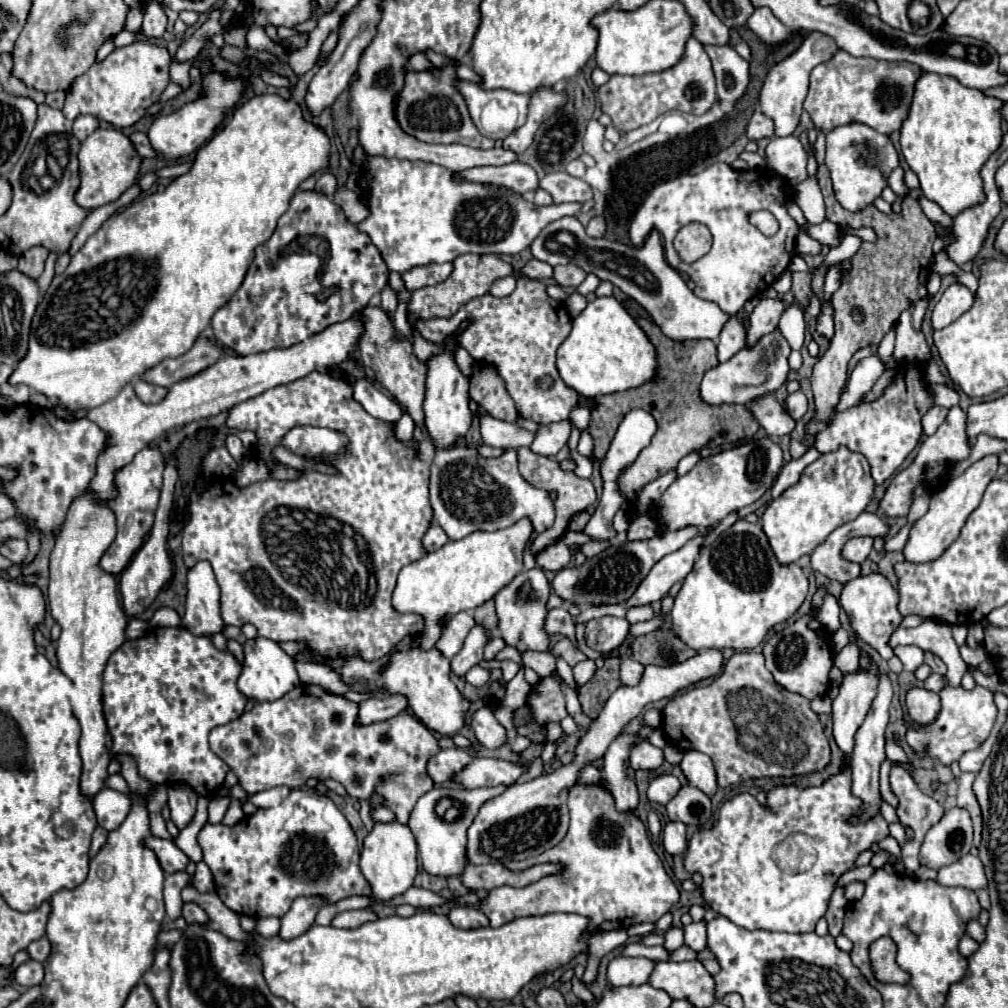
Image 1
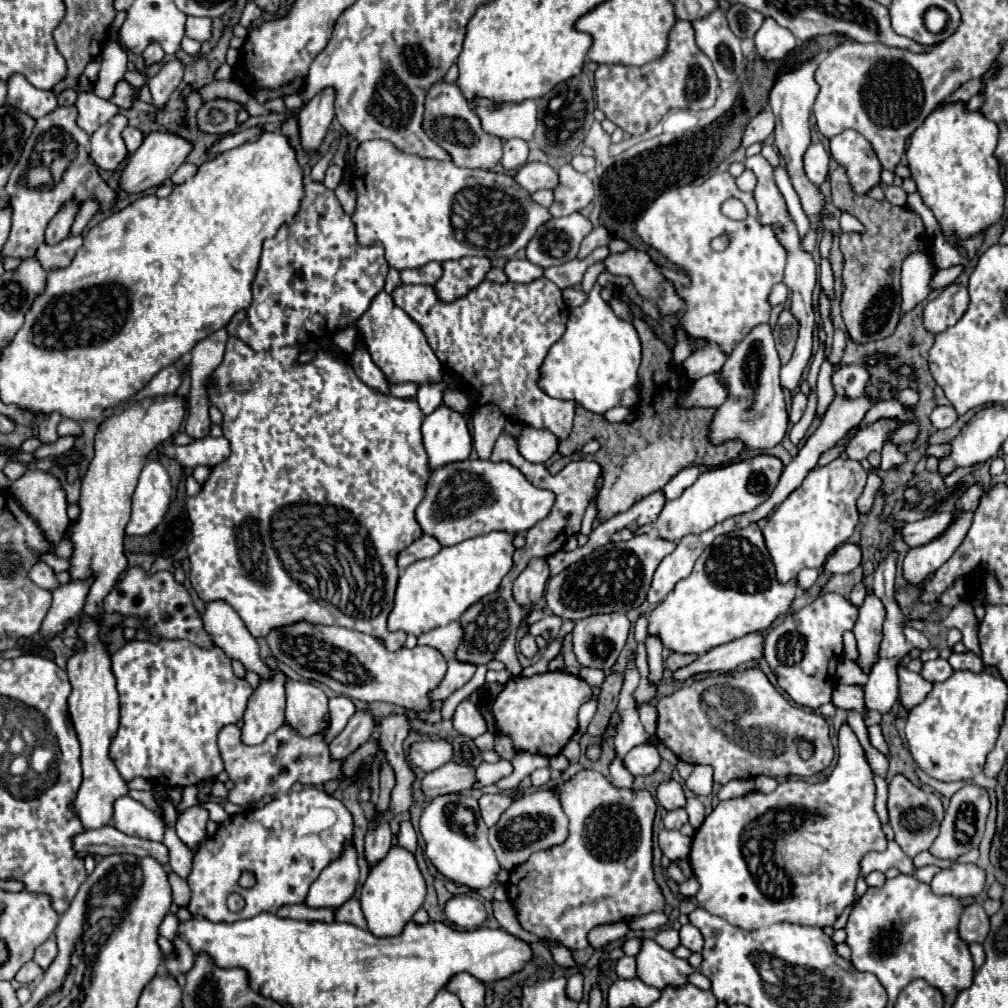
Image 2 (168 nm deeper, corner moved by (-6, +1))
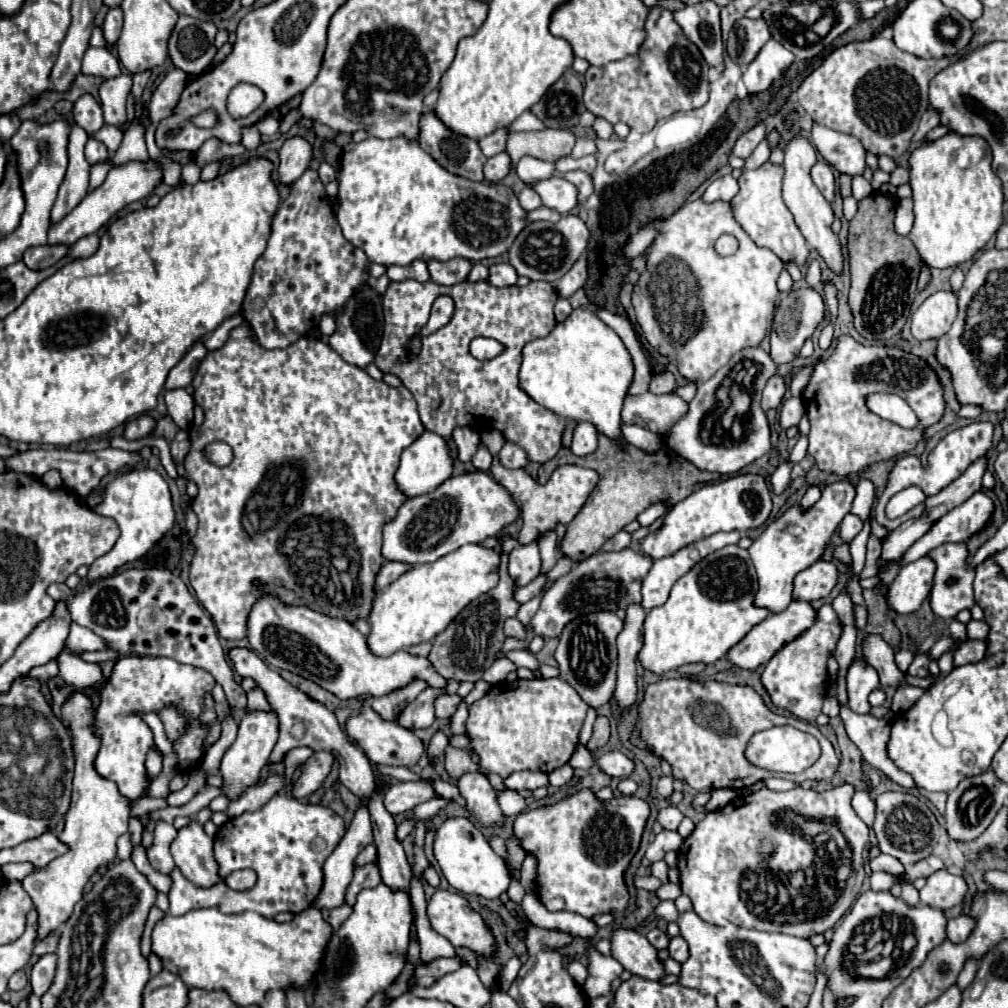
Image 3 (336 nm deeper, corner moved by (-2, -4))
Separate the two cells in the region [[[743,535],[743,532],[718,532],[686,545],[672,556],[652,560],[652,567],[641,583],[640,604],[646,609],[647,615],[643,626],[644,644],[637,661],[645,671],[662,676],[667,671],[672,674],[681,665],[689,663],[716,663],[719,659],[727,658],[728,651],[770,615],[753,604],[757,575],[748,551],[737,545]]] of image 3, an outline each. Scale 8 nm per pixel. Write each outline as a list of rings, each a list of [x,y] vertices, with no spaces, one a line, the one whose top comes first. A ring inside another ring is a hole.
[[[718,532],[711,537],[701,541],[695,541],[691,545],[680,549],[679,552],[669,557],[663,557],[663,559],[652,560],[652,567],[648,570],[646,577],[644,577],[641,583],[641,602],[640,604],[646,609],[646,612],[651,611],[652,608],[664,605],[668,600],[669,593],[674,586],[674,583],[680,579],[680,577],[686,575],[694,565],[700,563],[704,558],[711,553],[723,549],[727,545],[737,544],[743,537],[743,532]]]
[[[732,544],[711,553],[674,583],[664,605],[647,612],[643,626],[644,644],[637,655],[637,661],[645,671],[662,676],[667,671],[674,673],[681,665],[698,662],[713,664],[719,659],[727,658],[728,651],[770,615],[765,609],[754,606],[756,590],[757,575],[746,549]]]

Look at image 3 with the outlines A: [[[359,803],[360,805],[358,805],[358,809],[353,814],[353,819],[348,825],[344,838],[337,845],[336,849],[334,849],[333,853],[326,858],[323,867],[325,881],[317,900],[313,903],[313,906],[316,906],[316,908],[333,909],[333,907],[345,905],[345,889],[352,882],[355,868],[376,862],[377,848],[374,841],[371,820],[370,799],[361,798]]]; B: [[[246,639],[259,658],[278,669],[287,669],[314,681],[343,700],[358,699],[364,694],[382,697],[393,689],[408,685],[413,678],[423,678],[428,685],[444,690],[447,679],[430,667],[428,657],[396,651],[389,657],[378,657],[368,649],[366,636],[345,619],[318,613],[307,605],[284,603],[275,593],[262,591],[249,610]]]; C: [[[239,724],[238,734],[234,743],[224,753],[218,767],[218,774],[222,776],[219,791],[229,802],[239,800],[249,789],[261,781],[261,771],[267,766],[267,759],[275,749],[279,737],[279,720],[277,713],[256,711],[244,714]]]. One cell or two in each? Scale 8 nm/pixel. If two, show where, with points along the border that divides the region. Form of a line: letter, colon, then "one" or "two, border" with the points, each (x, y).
A: two, border (374, 844), (368, 844), (355, 857), (353, 861), (355, 867)
B: one
C: one

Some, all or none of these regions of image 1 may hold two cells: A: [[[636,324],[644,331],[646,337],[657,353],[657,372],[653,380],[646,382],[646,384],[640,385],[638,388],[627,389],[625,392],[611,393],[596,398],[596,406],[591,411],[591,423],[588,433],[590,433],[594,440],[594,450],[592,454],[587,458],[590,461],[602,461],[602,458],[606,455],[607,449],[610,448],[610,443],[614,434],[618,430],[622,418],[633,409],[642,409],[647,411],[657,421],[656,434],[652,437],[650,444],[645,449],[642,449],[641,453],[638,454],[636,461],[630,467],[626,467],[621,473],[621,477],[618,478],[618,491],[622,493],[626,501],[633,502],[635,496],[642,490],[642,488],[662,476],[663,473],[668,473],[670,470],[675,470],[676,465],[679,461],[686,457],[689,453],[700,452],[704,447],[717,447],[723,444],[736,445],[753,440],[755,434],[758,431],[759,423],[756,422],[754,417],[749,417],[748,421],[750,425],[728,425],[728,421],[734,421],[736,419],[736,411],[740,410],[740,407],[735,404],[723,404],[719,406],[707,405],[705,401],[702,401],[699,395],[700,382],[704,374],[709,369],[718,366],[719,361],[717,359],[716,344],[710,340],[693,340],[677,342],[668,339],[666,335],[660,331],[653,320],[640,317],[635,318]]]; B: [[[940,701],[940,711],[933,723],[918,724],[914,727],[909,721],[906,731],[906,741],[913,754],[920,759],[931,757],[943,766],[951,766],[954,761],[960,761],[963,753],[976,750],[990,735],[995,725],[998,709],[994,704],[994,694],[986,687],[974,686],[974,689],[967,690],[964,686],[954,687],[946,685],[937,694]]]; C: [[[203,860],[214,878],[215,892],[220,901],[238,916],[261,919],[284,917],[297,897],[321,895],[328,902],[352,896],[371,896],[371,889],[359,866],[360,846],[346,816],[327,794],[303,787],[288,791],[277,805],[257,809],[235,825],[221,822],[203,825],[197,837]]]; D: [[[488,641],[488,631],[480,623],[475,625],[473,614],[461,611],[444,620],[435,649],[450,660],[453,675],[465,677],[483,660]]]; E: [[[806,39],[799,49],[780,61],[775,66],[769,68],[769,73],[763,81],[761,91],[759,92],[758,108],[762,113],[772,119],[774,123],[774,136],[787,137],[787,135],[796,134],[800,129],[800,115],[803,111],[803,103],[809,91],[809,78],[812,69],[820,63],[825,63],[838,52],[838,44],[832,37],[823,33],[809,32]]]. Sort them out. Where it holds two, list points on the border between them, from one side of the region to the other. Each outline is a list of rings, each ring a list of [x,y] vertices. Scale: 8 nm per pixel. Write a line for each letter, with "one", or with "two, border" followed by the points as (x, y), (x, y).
A: one
B: one
C: one
D: two, border (475, 625), (466, 634), (459, 650), (448, 659)
E: one

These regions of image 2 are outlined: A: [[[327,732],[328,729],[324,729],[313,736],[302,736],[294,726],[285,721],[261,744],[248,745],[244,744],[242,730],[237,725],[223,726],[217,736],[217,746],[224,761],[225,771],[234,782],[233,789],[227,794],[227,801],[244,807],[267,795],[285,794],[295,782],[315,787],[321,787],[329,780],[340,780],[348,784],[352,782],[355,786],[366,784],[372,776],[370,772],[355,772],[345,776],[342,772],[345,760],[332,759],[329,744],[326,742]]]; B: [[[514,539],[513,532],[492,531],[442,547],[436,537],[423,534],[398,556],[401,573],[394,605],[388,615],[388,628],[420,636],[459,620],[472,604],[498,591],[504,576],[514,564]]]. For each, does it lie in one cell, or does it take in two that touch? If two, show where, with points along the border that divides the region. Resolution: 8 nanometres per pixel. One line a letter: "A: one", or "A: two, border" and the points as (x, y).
A: one
B: two, border (442, 549), (434, 555), (423, 557), (410, 563), (401, 571)

